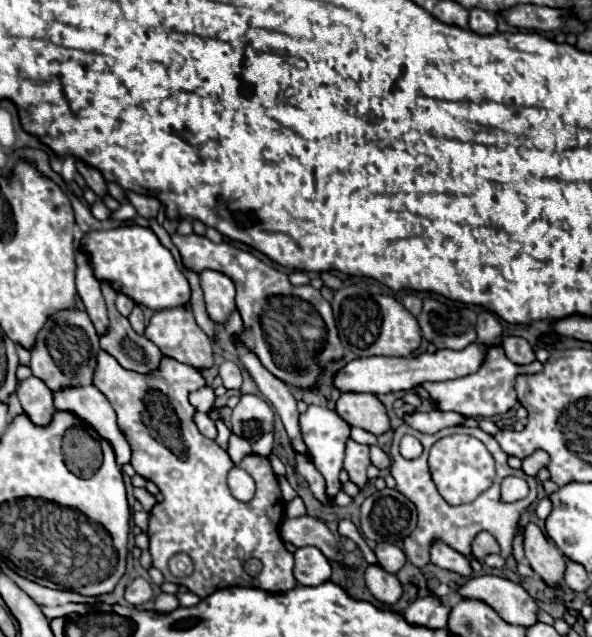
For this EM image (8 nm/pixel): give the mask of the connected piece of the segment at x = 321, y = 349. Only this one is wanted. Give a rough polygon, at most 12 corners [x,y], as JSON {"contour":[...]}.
{"contour":[[173,234],[183,264],[233,278],[245,342],[289,386],[343,356],[313,286],[227,242]]}

